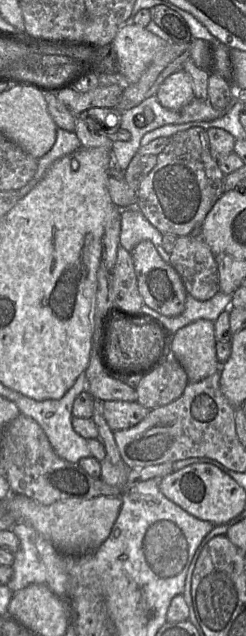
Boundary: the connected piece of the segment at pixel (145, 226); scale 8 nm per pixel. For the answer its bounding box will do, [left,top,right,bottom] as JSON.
[120,208,170,264]

